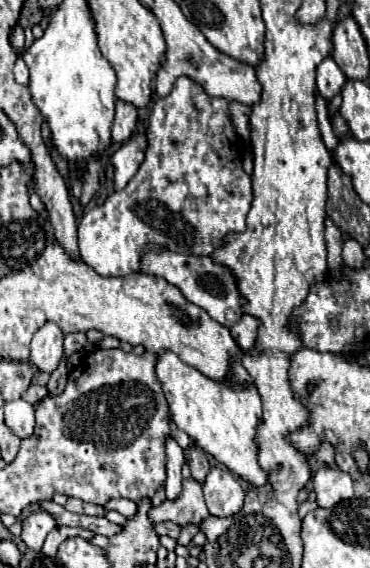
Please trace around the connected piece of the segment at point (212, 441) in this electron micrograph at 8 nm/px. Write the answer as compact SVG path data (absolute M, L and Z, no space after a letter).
M165 351L159 357L157 377L163 385L163 393L167 397L177 429L185 431L199 449L203 449L215 461L225 465L231 473L245 479L253 487L263 487L269 475L257 461L259 447L255 443L255 433L263 415L261 397L255 387L233 391L229 383L217 383L205 377L195 367L183 363L177 355L171 355L171 351Z

